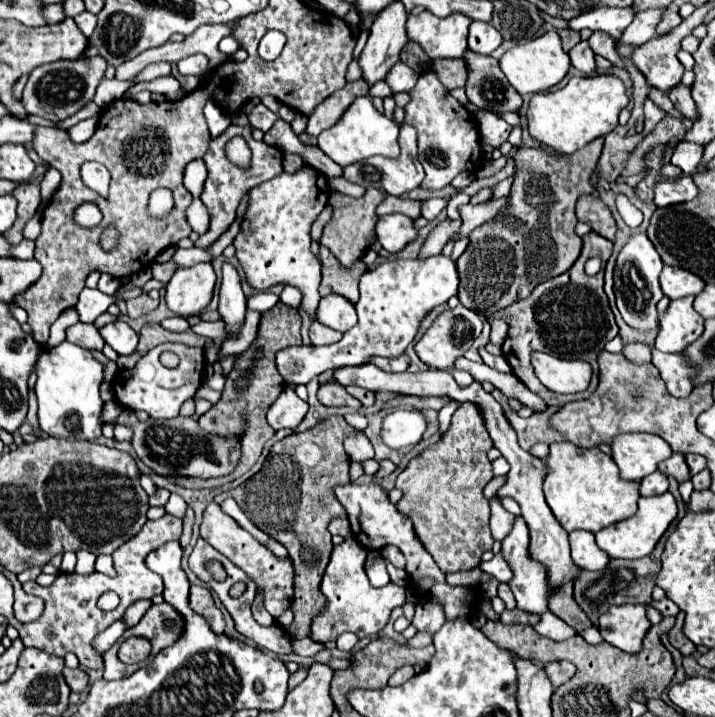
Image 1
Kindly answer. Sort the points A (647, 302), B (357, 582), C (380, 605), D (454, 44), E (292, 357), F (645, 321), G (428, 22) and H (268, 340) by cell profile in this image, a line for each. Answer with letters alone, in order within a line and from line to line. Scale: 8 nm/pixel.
A F
B C
D G
E
H

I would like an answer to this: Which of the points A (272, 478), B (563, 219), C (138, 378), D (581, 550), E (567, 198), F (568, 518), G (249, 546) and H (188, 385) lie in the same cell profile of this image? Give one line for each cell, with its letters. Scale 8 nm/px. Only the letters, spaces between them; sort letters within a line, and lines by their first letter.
A
B E
C H
D
F
G

